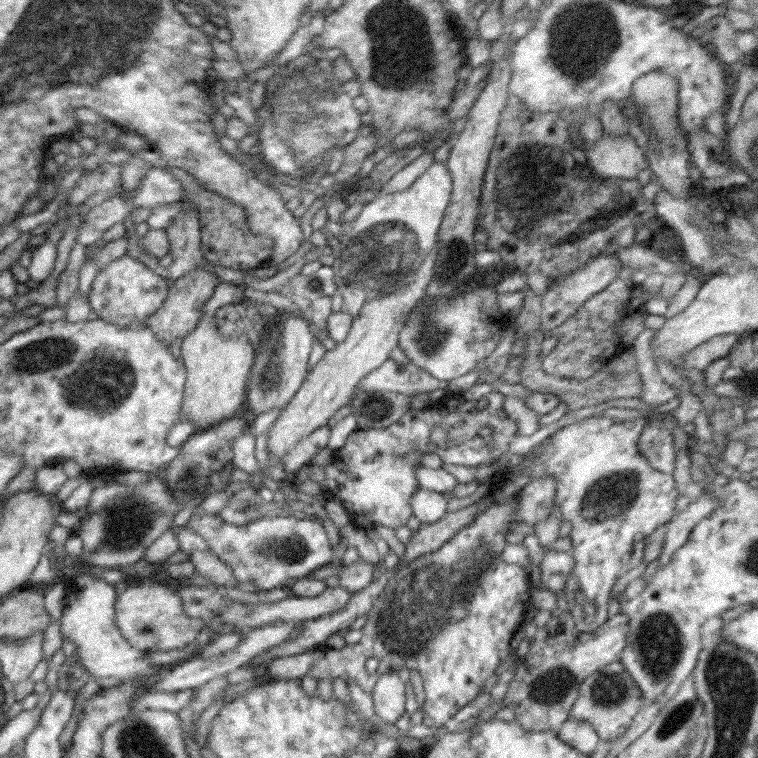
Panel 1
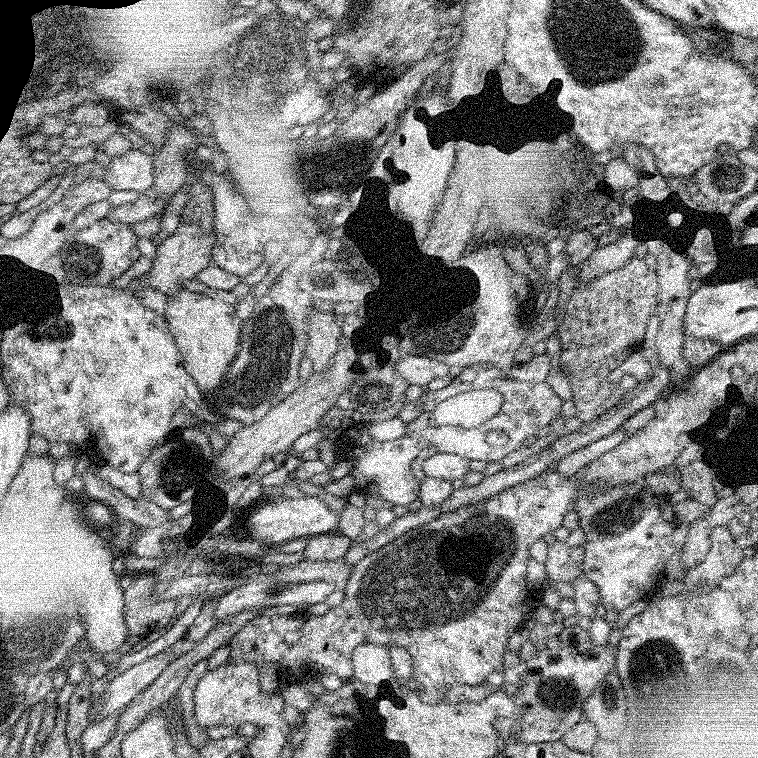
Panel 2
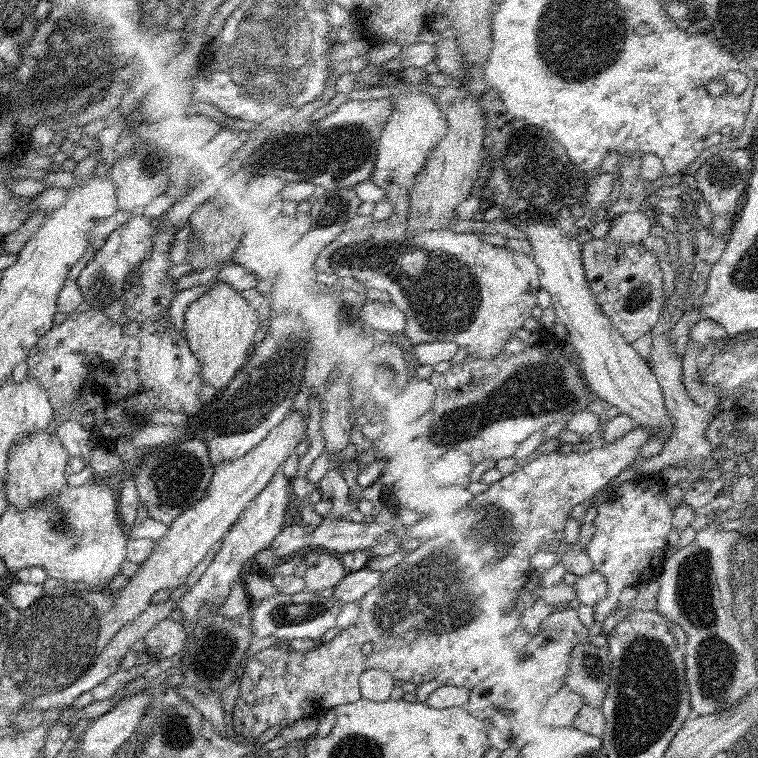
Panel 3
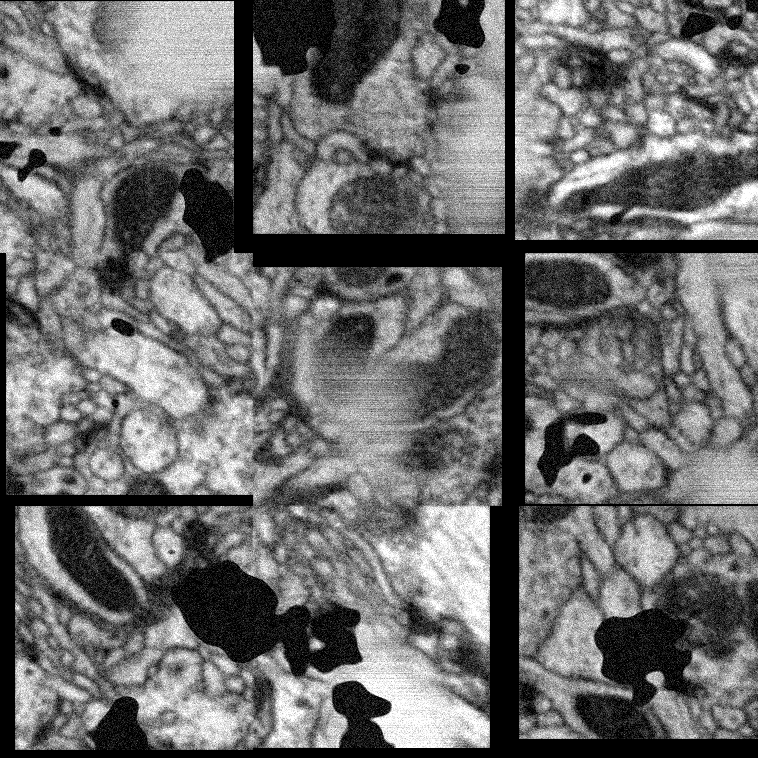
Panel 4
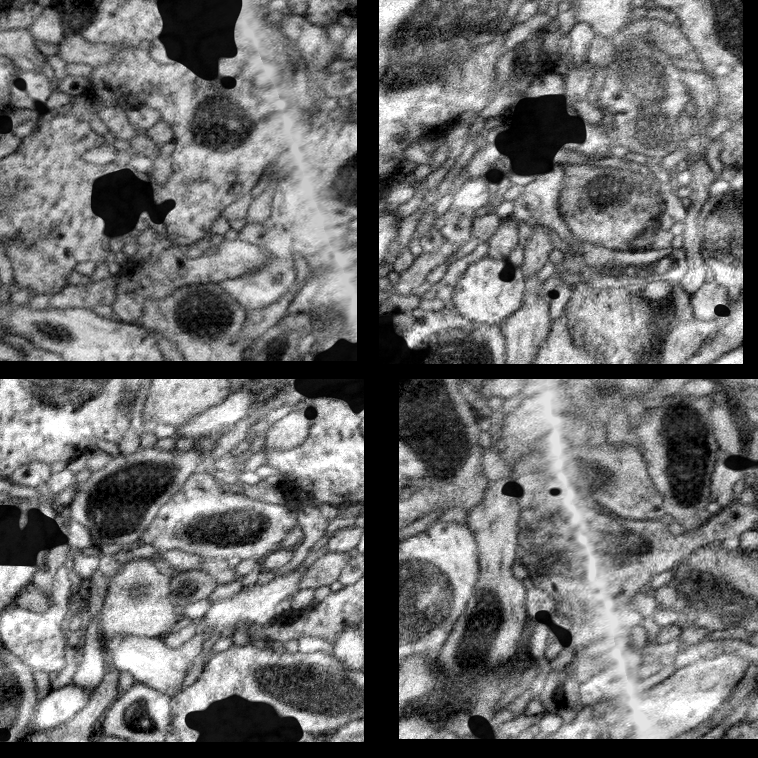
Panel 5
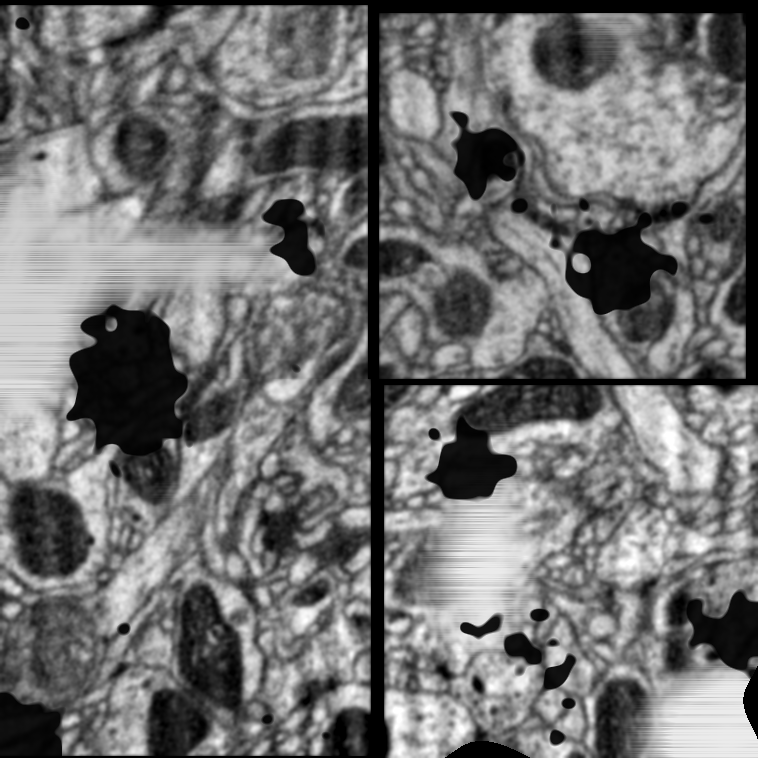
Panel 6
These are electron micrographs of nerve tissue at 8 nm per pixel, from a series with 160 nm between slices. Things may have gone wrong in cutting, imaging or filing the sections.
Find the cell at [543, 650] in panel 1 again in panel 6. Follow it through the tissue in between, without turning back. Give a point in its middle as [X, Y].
[499, 692]

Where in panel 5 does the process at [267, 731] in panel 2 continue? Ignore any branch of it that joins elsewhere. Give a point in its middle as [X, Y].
[249, 691]

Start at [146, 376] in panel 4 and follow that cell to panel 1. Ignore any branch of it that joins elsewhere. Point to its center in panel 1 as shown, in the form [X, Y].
[729, 305]

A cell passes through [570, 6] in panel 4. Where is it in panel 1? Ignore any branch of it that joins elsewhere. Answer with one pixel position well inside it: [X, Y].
[452, 620]

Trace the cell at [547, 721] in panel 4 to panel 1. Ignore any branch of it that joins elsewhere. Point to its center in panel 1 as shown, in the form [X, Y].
[373, 481]

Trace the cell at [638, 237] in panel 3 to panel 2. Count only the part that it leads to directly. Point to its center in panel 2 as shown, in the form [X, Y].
[607, 259]

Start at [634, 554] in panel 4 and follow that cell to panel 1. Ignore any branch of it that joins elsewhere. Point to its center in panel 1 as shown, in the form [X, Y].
[123, 292]

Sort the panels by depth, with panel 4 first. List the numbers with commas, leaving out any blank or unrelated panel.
4, 5, 1, 2, 3, 6

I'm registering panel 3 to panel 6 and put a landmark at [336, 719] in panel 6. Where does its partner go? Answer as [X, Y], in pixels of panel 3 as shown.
[340, 740]

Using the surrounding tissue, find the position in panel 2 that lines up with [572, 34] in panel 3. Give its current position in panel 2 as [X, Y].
[583, 32]

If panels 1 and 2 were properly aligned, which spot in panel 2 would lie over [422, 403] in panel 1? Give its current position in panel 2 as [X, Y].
[430, 390]

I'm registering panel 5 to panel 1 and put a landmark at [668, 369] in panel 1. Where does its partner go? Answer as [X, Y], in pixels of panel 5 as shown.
[684, 728]

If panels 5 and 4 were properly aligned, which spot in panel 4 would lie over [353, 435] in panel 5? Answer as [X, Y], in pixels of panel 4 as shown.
[153, 688]

